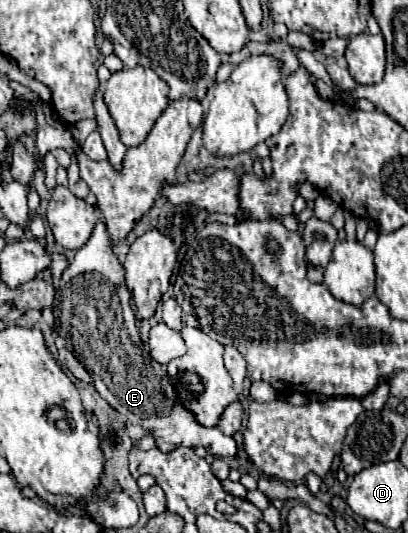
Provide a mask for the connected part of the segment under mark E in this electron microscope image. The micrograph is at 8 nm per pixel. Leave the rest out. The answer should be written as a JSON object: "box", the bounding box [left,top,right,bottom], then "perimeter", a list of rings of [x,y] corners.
{"box":[57,220,237,458],"perimeter":[[[99,220],[89,242],[77,250],[73,262],[63,272],[61,282],[57,286],[57,290],[61,294],[61,316],[59,316],[59,328],[57,330],[67,340],[67,348],[75,354],[75,358],[85,366],[85,370],[91,376],[101,378],[101,380],[95,380],[97,392],[109,402],[111,408],[117,410],[117,414],[125,420],[125,424],[127,426],[129,424],[141,426],[143,430],[147,430],[155,438],[155,446],[161,452],[167,454],[169,450],[177,450],[181,446],[189,446],[189,448],[191,446],[203,446],[209,454],[215,454],[215,456],[223,456],[223,458],[235,456],[235,452],[237,452],[235,440],[231,436],[225,436],[219,428],[201,426],[197,422],[197,418],[193,418],[193,412],[189,412],[189,410],[185,410],[185,406],[181,406],[181,398],[177,398],[177,392],[173,390],[173,382],[169,382],[167,370],[163,372],[163,366],[159,362],[153,362],[149,356],[143,356],[143,350],[131,342],[129,332],[123,324],[117,286],[111,282],[111,276],[123,276],[123,274],[117,274],[117,272],[121,272],[119,264],[121,262],[117,260],[117,256],[113,252],[107,226],[103,220]]]}

